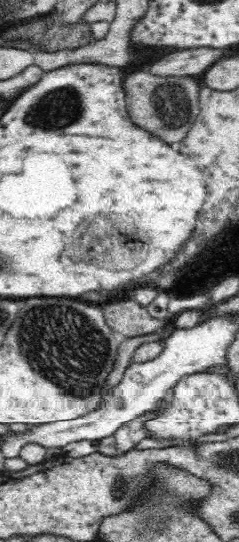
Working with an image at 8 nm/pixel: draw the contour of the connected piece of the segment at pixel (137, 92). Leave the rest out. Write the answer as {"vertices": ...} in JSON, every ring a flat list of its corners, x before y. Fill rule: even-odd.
{"vertices":[[146,67,130,73,124,79,124,89,126,106,133,110,133,124,149,130,171,146,179,144,200,111,199,89,202,86,200,76,155,76]]}

